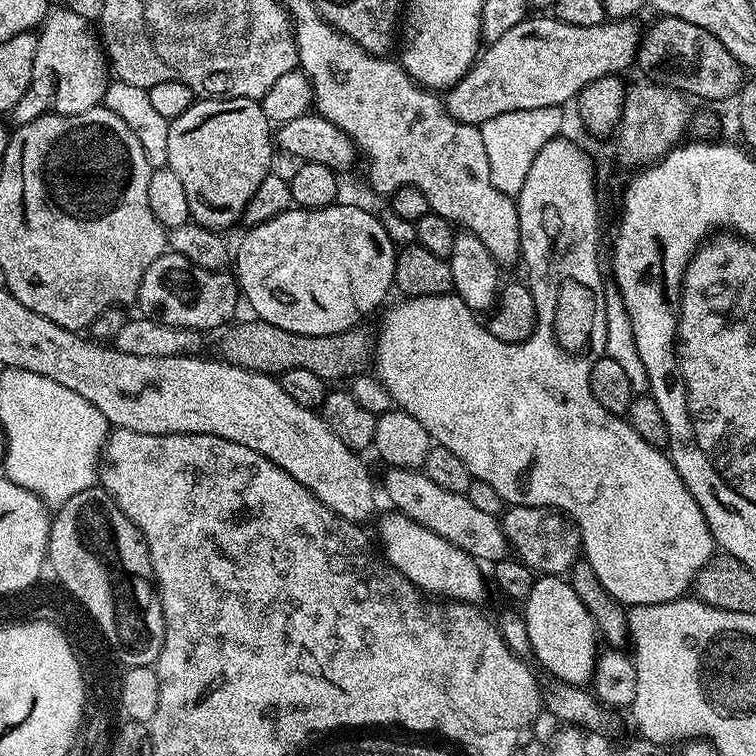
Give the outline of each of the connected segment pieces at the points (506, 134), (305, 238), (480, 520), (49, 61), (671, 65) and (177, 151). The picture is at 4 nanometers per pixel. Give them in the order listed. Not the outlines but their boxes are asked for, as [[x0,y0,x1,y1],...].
[[479,108,564,197],[234,202,397,336],[383,468,508,564],[11,8,110,126],[635,16,746,102],[167,98,274,230]]

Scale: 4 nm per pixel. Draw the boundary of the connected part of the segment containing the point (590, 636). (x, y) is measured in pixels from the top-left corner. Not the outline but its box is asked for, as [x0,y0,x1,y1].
[522,575,598,685]

